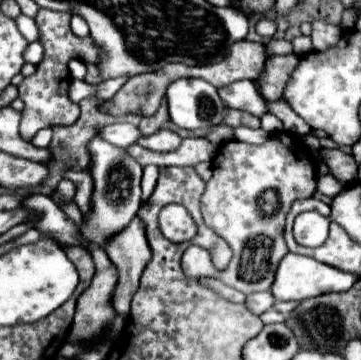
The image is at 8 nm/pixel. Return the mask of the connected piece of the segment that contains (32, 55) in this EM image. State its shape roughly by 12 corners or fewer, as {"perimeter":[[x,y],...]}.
{"perimeter":[[32,42],[24,50],[24,60],[38,64],[42,60],[42,46]]}

